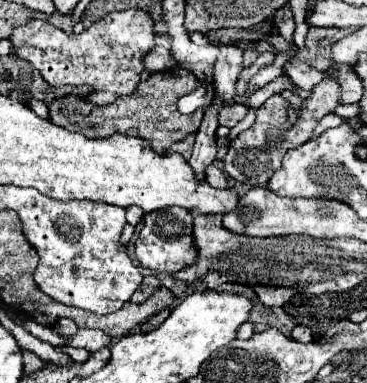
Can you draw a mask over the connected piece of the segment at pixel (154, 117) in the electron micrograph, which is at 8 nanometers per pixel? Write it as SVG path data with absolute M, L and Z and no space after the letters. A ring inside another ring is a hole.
M181 67L175 71L153 73L147 81L141 81L131 95L125 95L111 105L93 107L93 103L89 103L87 99L61 97L61 99L55 99L49 103L49 121L53 121L55 125L61 125L69 131L79 131L87 137L105 137L105 135L113 135L115 131L121 131L125 135L139 135L139 137L149 139L153 143L155 151L167 151L173 141L185 139L187 133L197 131L201 125L203 109L199 109L191 115L181 115L177 111L179 97L195 91L197 85L201 85L197 81L199 79L191 71ZM69 107L79 107L79 109L69 111Z

